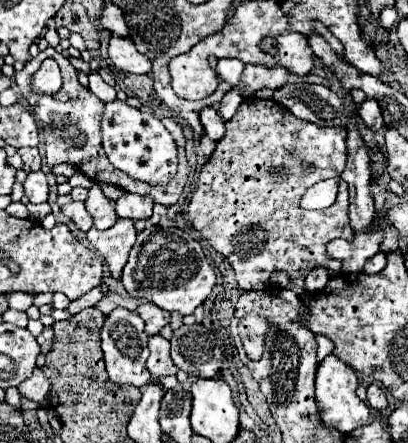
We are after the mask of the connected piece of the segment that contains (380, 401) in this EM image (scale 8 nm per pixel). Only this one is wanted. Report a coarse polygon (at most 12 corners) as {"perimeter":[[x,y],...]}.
{"perimeter":[[374,383],[368,387],[368,405],[386,409],[386,395]]}

